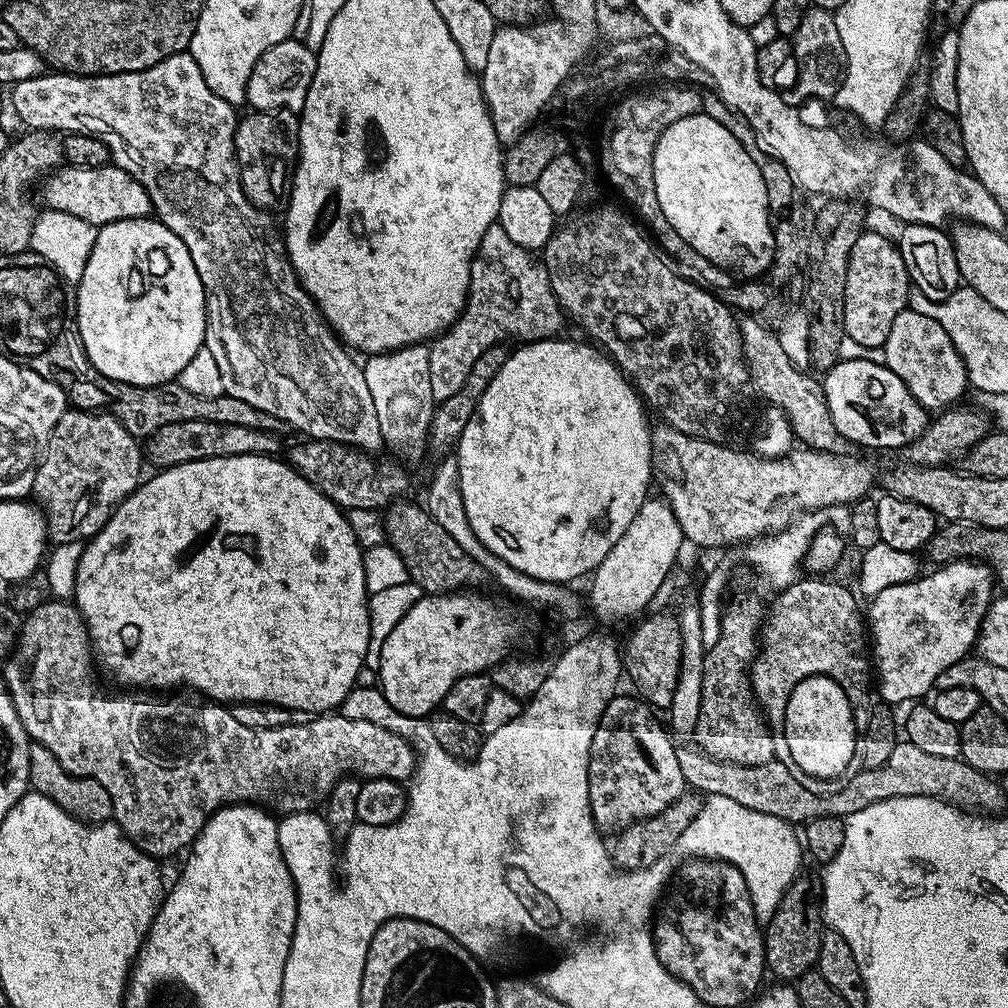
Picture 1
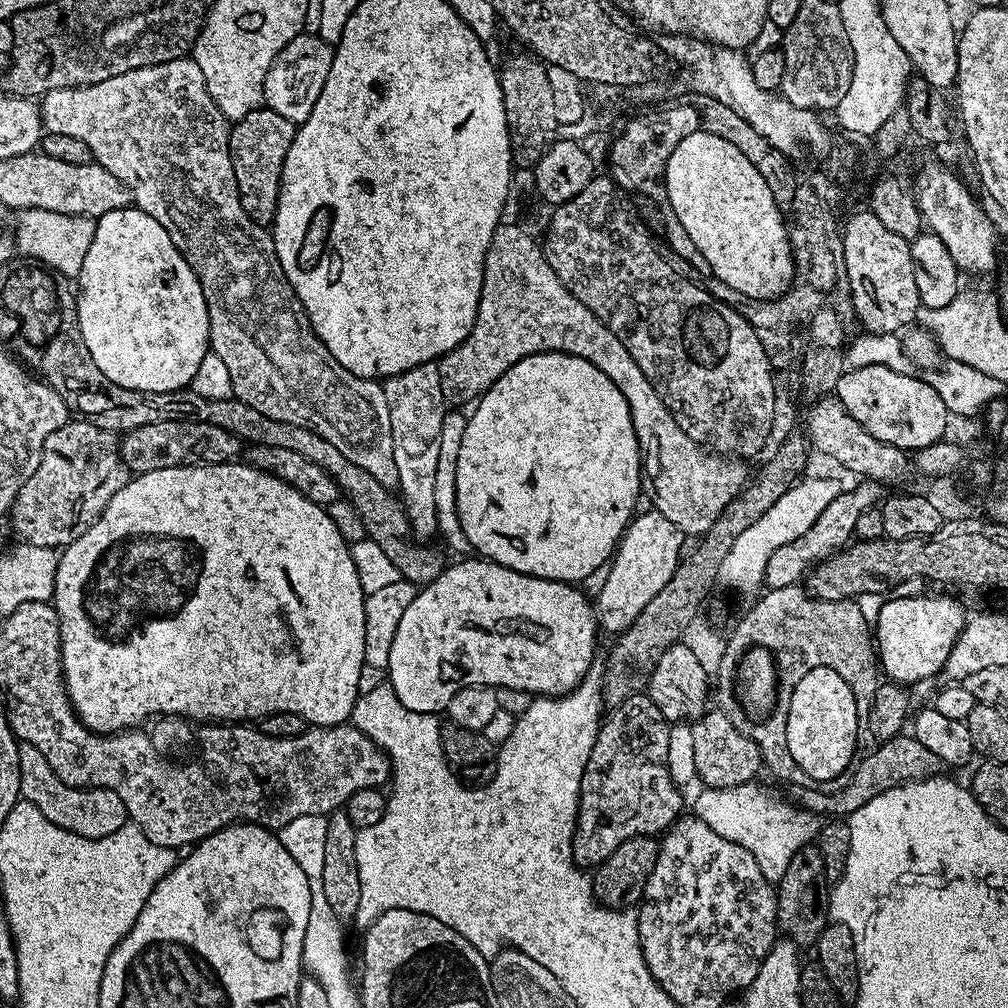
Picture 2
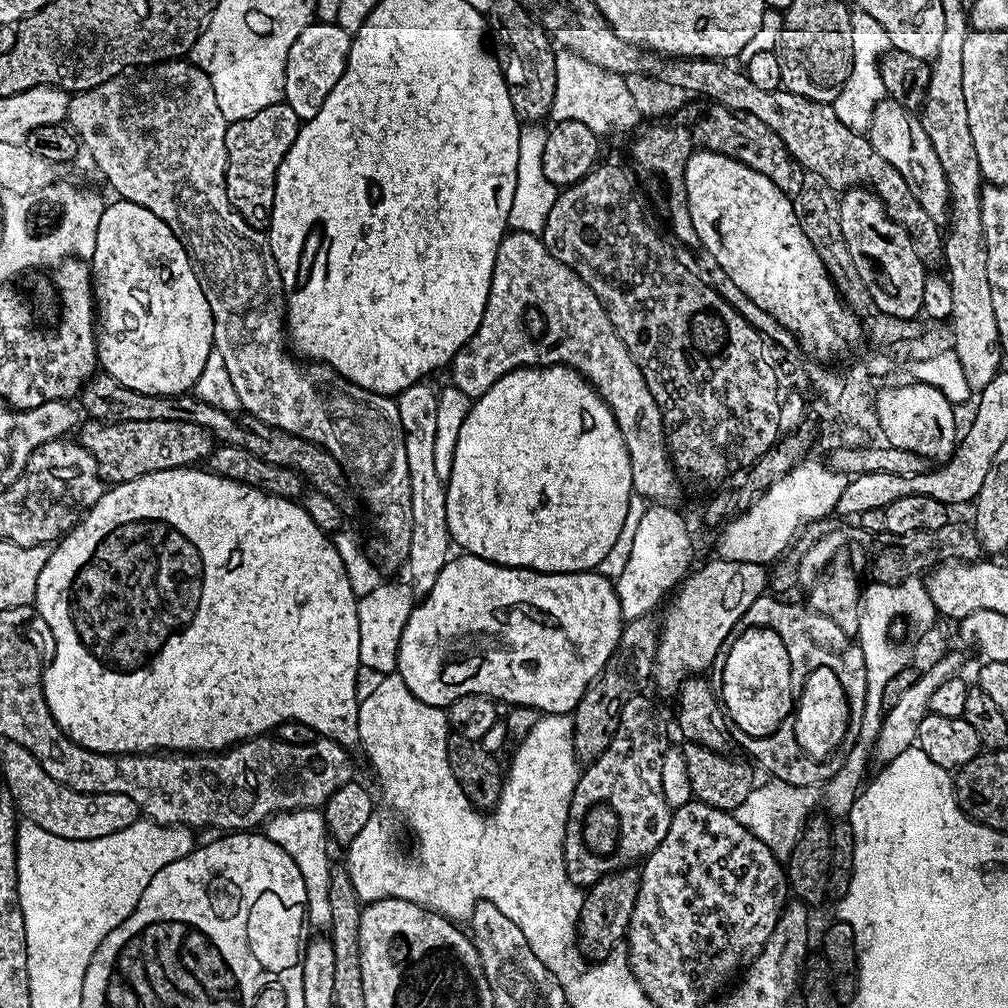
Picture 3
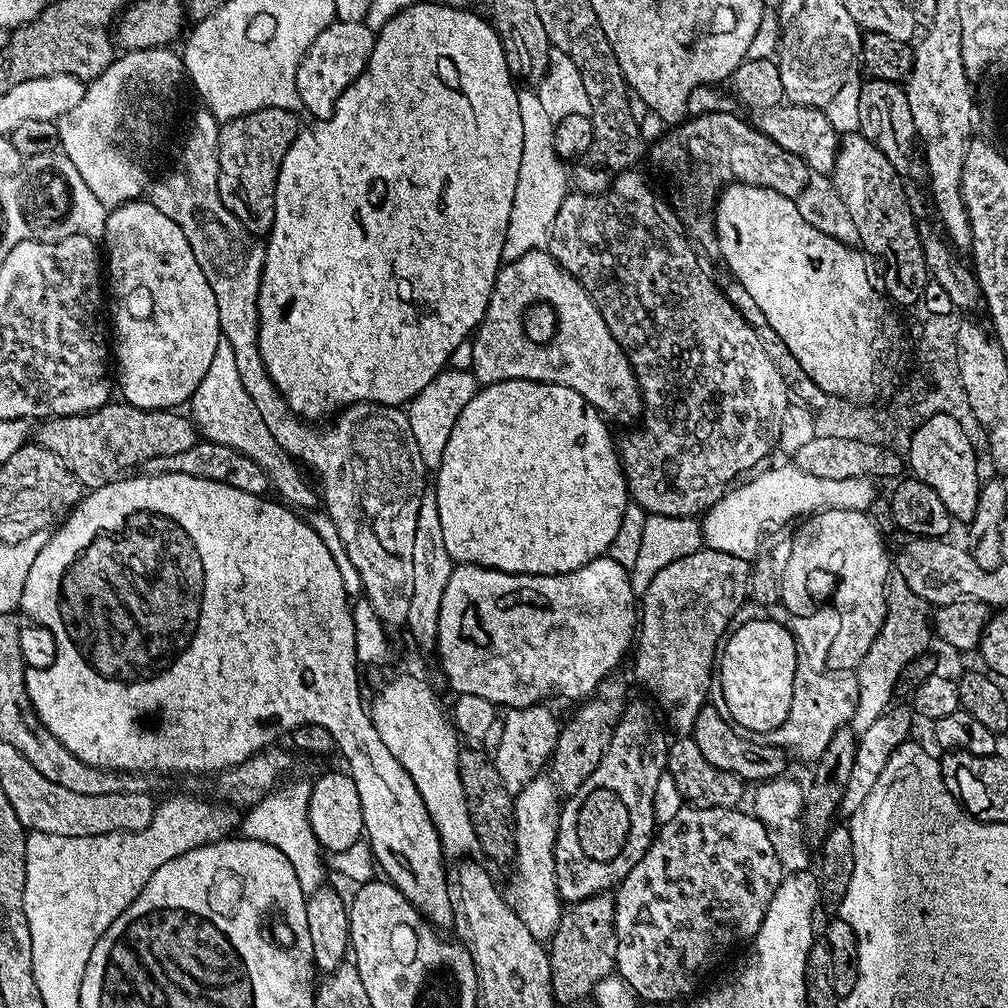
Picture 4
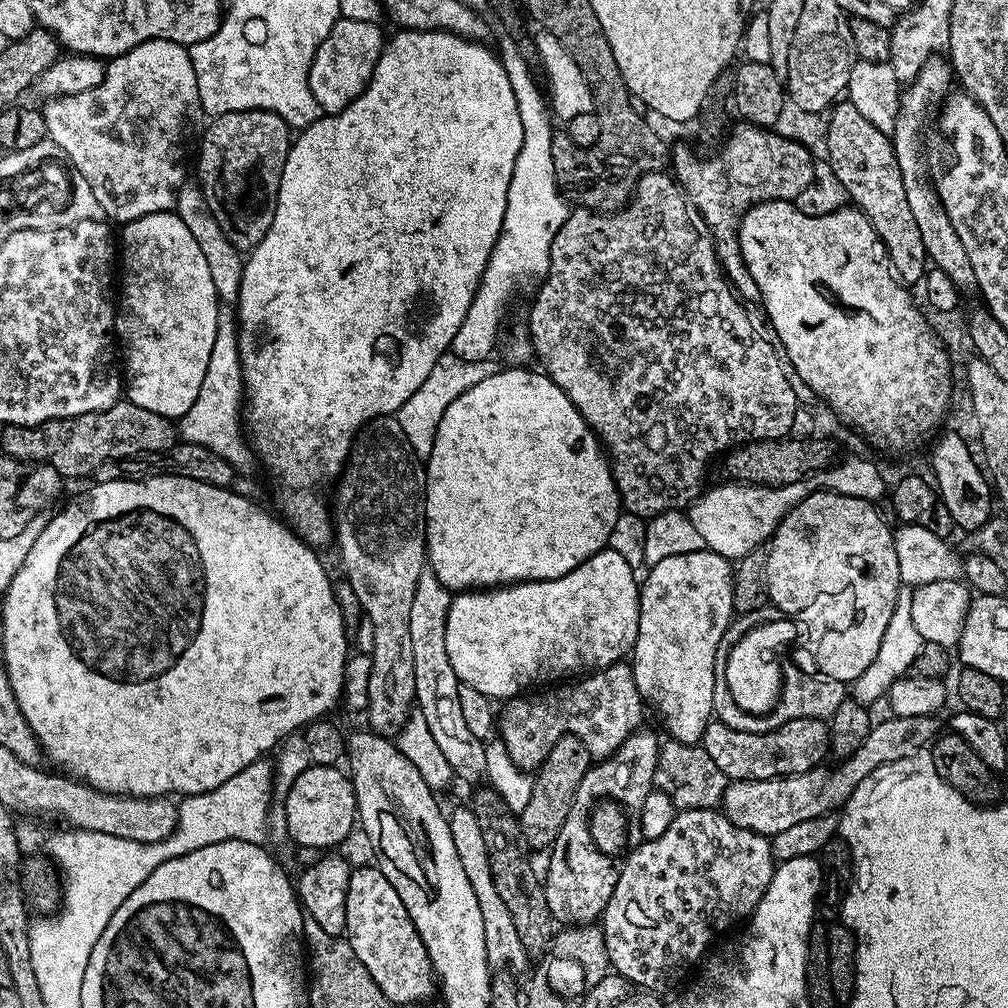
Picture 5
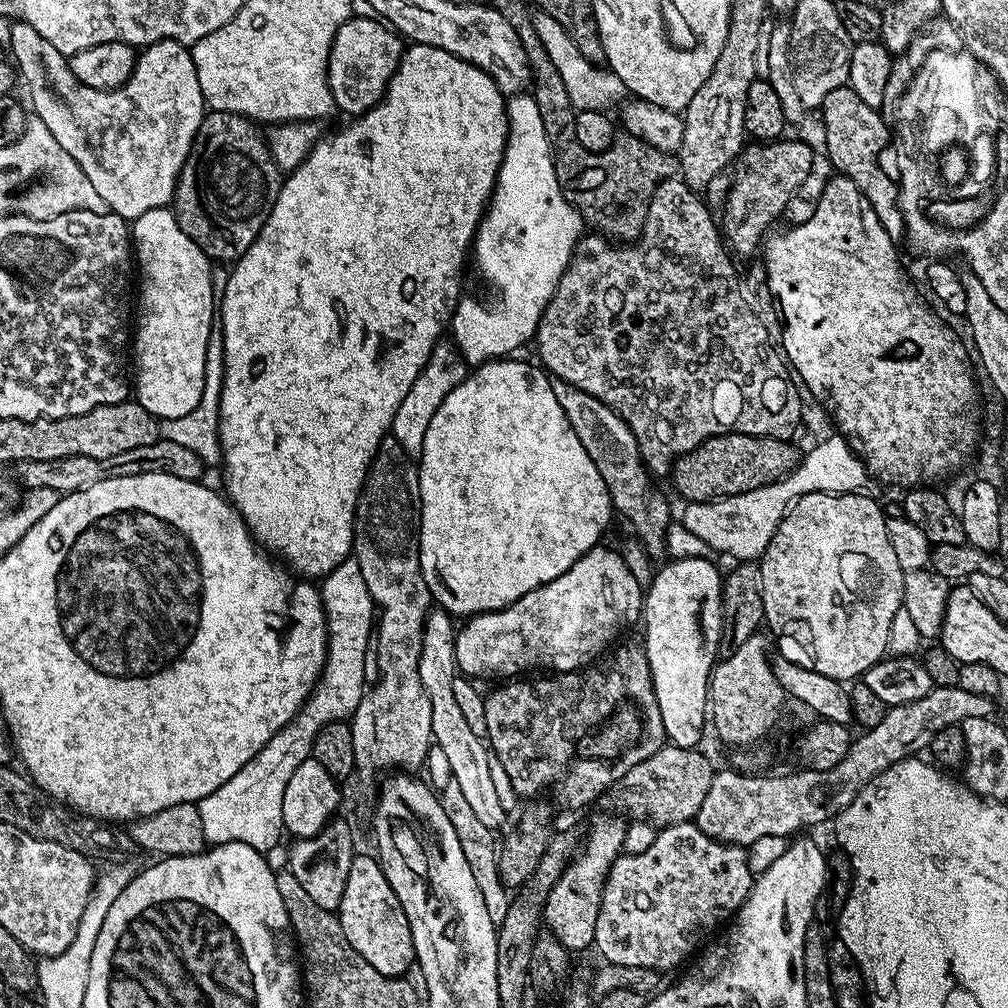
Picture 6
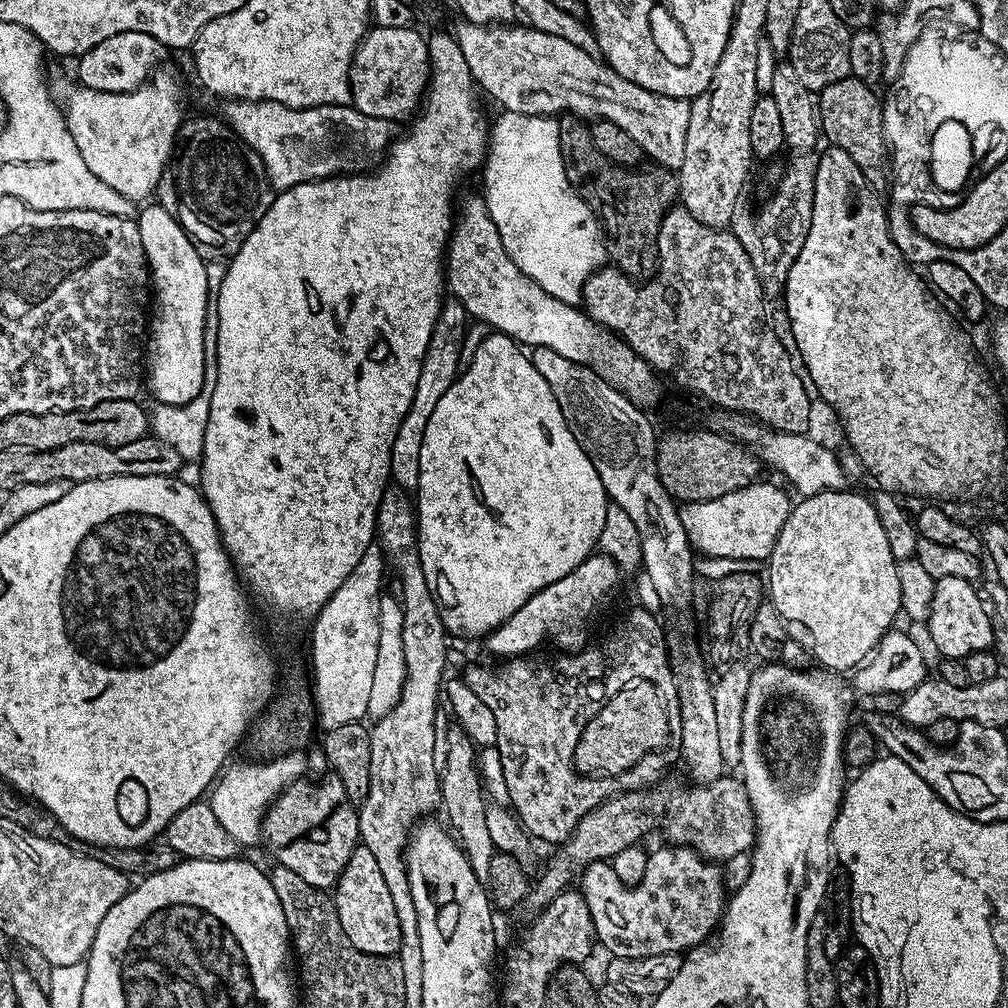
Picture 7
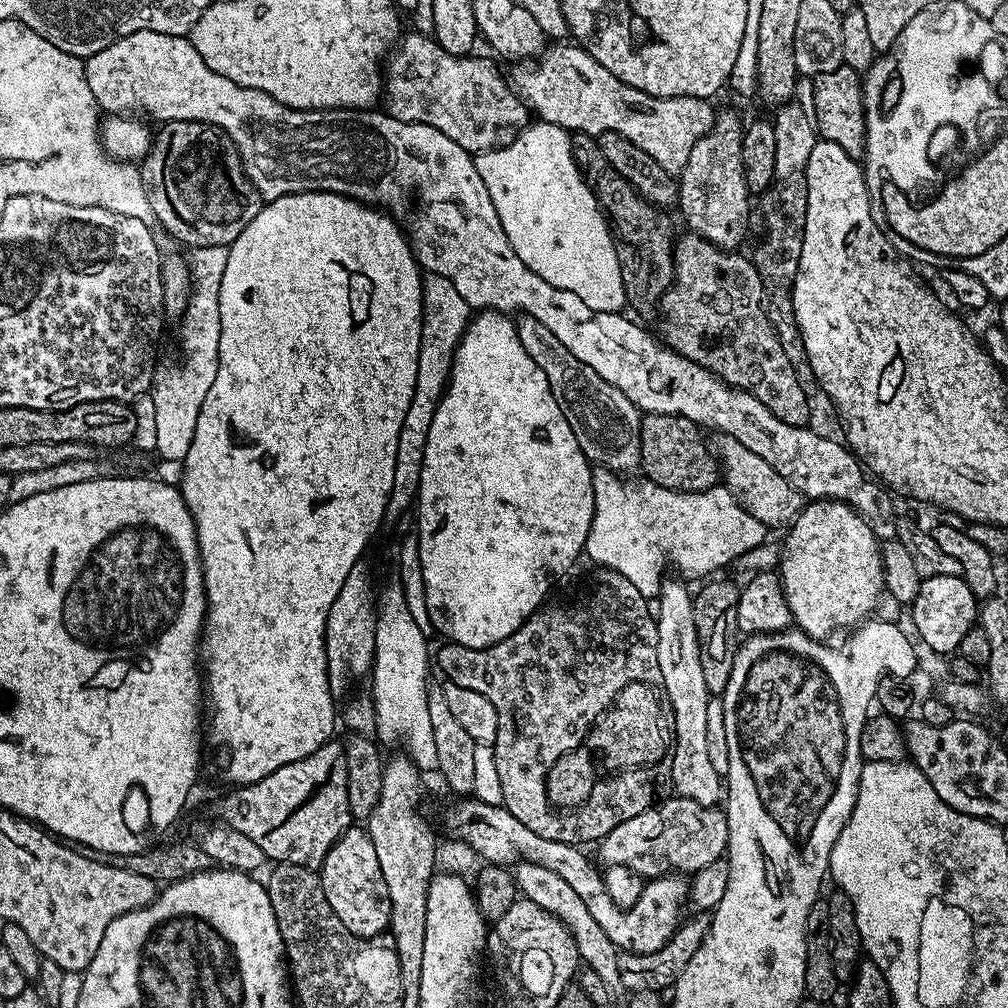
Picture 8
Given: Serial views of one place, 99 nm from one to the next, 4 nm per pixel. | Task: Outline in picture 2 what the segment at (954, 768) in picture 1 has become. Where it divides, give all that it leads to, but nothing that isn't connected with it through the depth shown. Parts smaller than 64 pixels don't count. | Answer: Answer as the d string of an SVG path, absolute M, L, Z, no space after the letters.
M901 734L901 735L895 736L894 738L890 738L889 740L877 743L875 747L876 749L874 749L873 752L869 754L869 756L864 756L862 758L860 756L859 759L855 761L854 767L851 769L850 775L847 777L848 780L846 782L846 786L843 789L837 792L827 792L824 790L812 790L812 791L804 790L799 793L801 794L799 803L801 805L806 806L809 812L815 812L817 814L823 814L823 812L829 812L827 814L829 817L847 818L851 816L854 810L858 810L862 806L866 806L866 802L870 802L870 798L876 798L878 794L882 794L886 790L890 790L891 788L893 788L894 786L898 786L899 784L907 784L908 781L910 780L922 780L929 776L935 776L937 775L937 773L941 771L942 765L941 765L940 760L938 758L934 758L934 754L930 754L930 750L926 750L926 746L922 746L922 742L918 742L916 740L916 737L911 734Z

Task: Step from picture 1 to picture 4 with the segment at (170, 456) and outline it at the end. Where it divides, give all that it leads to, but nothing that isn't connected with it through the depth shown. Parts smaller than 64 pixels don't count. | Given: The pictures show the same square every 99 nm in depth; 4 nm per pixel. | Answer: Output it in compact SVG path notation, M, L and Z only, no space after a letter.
M109 402L103 404L101 408L96 408L92 412L80 412L77 416L54 416L48 419L45 419L43 423L39 425L40 428L35 429L34 440L35 443L41 444L46 450L50 450L50 454L57 456L61 462L66 466L66 470L70 470L74 474L74 478L88 490L94 488L101 488L107 484L112 483L113 480L117 479L121 474L127 473L129 470L127 468L132 468L135 466L142 466L150 458L158 458L159 456L165 456L166 454L179 454L181 450L190 450L190 446L194 446L198 442L198 429L191 419L187 415L182 414L183 411L180 410L165 410L160 411L158 409L140 409L136 408L130 403L119 402L120 404L115 404L115 402Z

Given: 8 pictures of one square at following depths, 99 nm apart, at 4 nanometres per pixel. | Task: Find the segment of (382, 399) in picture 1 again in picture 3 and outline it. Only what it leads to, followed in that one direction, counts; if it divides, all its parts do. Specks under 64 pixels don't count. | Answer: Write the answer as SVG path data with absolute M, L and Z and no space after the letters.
M428 382L410 386L405 392L395 397L398 406L398 418L402 418L402 430L406 442L406 463L410 465L410 554L406 561L407 579L417 593L427 594L438 582L438 574L442 574L442 566L446 566L454 552L452 535L446 522L446 482L438 478L438 469L434 466L434 434L438 434L438 398L440 392L432 389Z

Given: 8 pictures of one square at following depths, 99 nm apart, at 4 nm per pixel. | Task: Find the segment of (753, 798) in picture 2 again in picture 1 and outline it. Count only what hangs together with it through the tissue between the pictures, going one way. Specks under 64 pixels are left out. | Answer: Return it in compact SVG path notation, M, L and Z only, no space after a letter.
M707 797L698 810L698 818L686 826L686 834L678 838L674 849L680 858L724 860L733 864L746 878L750 902L756 911L756 919L767 922L772 911L782 902L786 890L795 882L802 856L802 840L797 829L782 818L770 814L758 814L758 810L746 810L731 798Z

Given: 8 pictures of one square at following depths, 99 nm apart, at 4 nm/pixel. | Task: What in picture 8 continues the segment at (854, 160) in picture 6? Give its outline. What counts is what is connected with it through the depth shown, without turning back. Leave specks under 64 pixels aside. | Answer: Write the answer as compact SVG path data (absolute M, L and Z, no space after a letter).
M841 64L838 70L829 70L826 74L815 76L811 84L810 112L814 117L817 133L825 140L838 142L838 146L842 146L842 150L846 150L850 158L863 161L869 121L864 110L864 85L861 73Z

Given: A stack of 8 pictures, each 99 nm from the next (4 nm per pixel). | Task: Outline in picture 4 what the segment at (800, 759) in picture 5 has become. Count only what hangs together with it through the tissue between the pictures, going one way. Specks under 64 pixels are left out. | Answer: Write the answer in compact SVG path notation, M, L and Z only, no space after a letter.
M710 702L702 710L698 710L698 718L694 718L690 738L698 746L698 750L702 750L702 755L706 757L706 762L710 762L710 766L718 766L718 770L730 770L730 774L739 776L745 782L775 780L787 773L784 771L788 768L789 753L779 743L764 744L768 742L736 732Z

